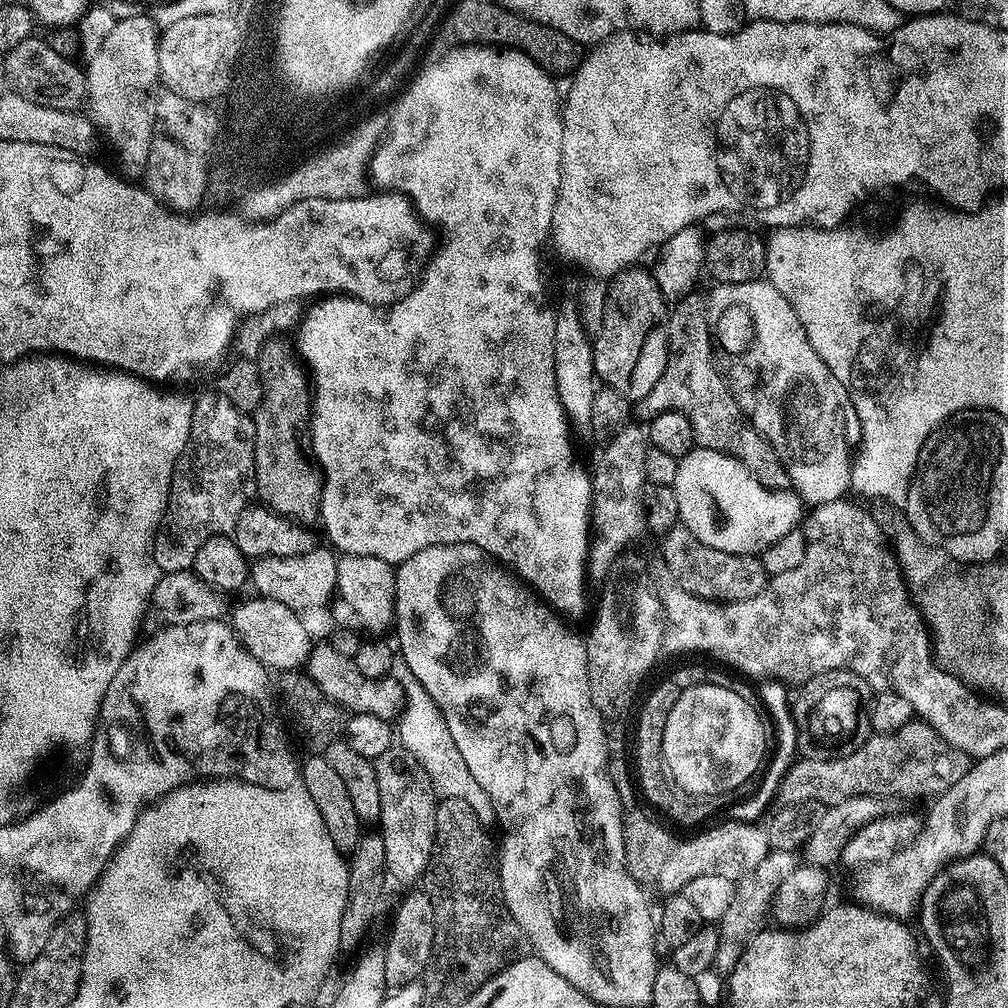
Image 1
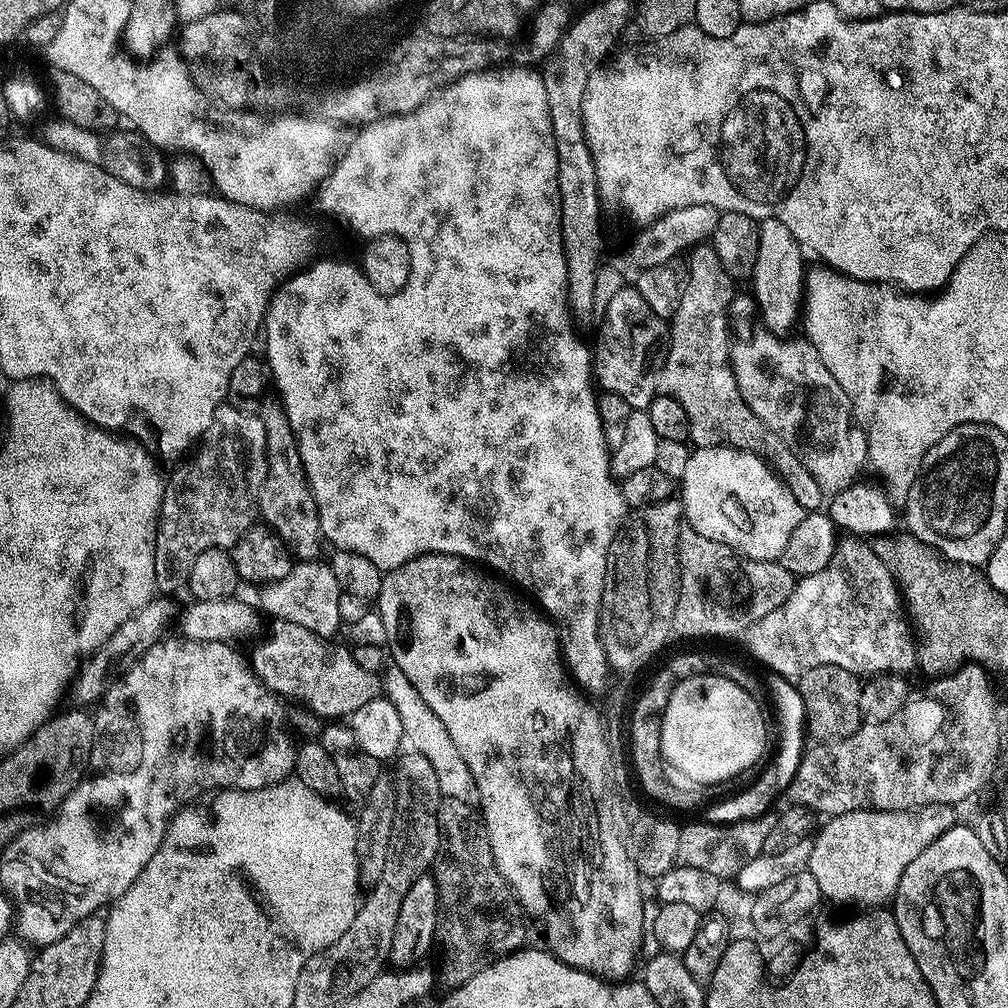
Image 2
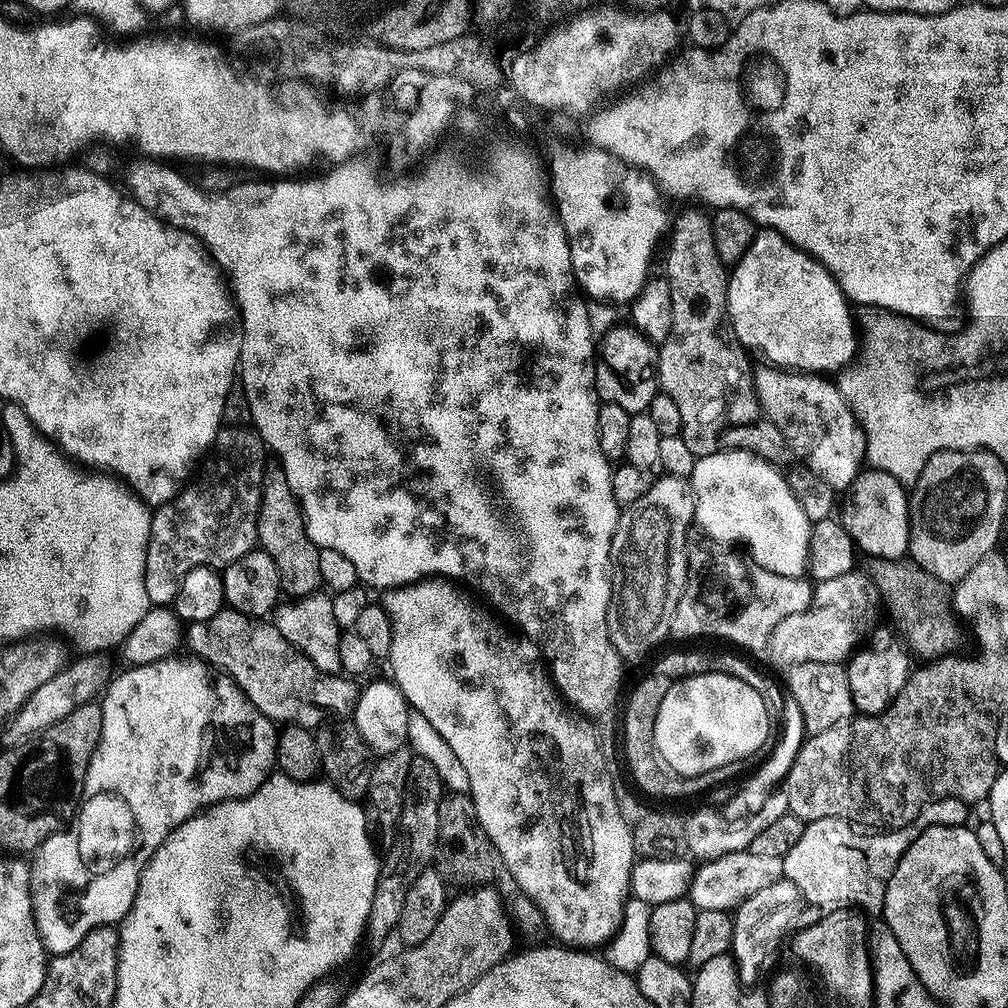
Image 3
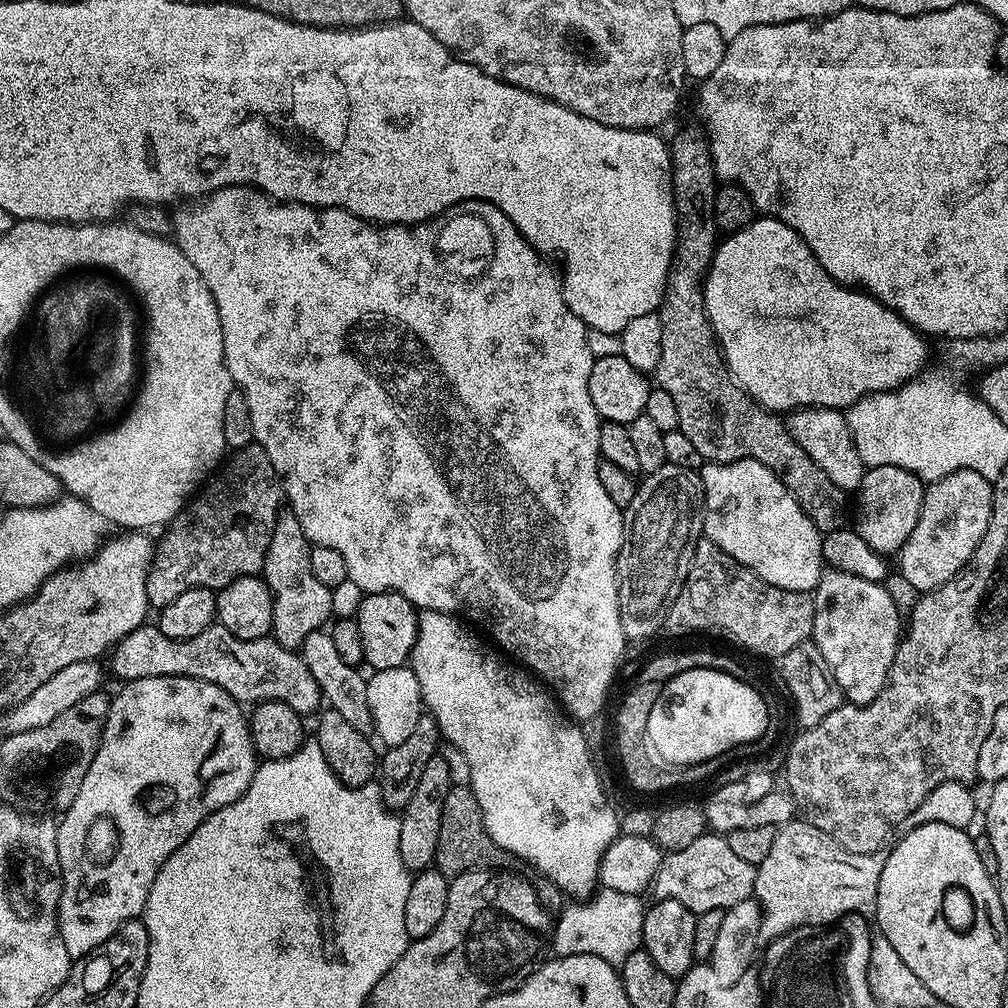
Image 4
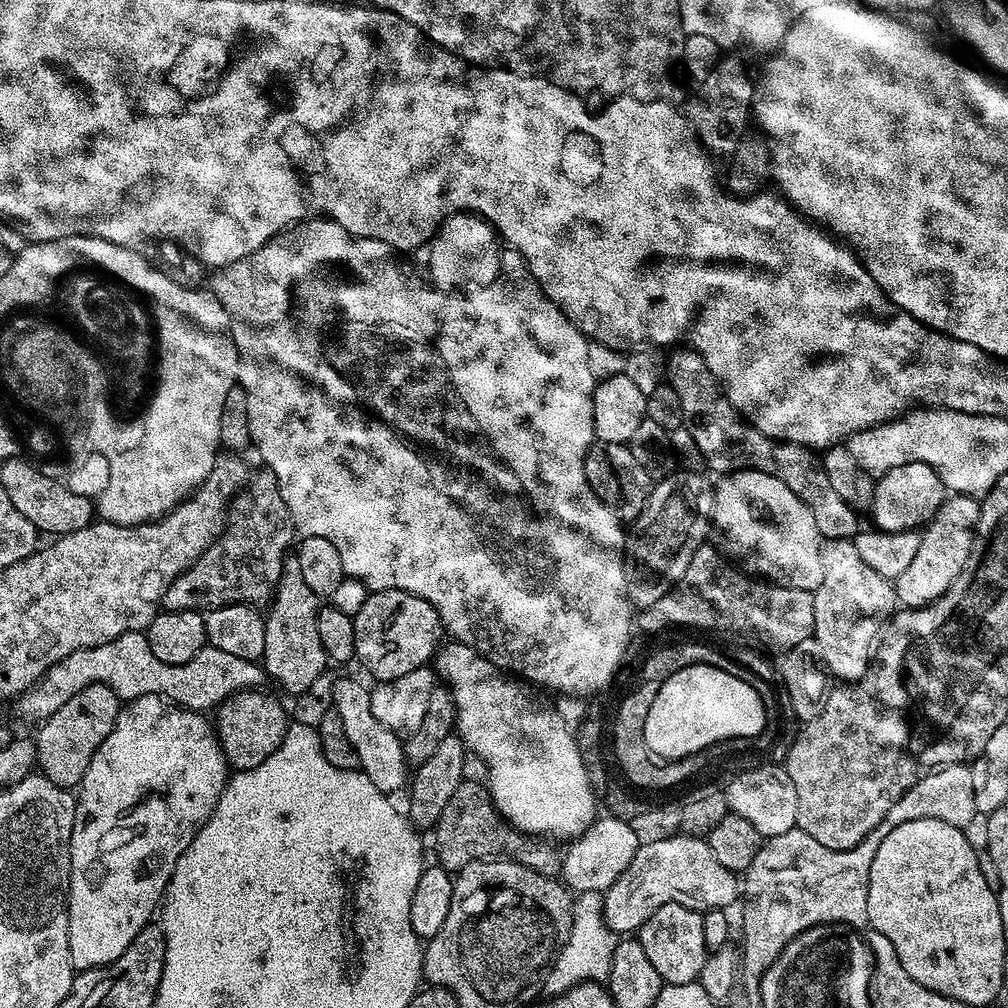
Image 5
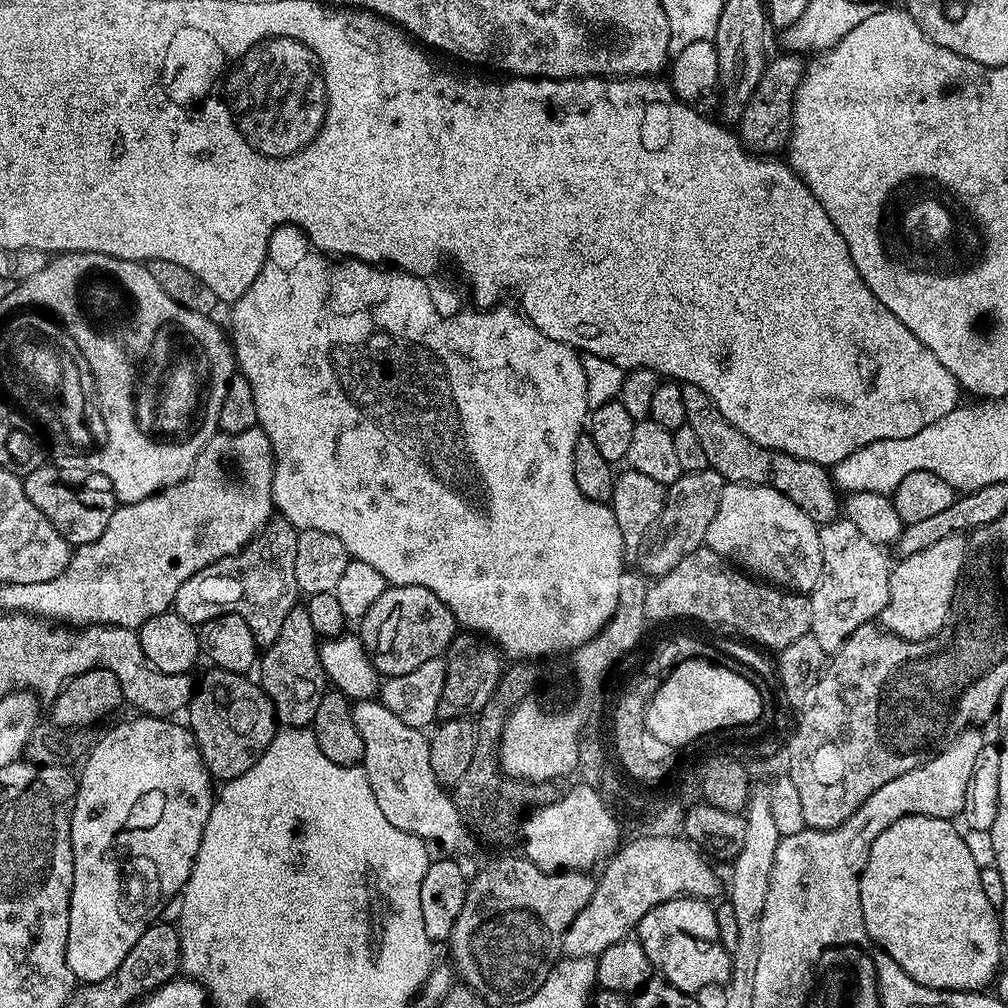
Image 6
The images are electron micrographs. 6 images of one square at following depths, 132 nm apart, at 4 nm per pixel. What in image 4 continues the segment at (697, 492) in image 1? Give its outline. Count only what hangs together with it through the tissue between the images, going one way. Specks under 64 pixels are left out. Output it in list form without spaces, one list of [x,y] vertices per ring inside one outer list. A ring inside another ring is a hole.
[[[739,460],[729,464],[705,463],[699,473],[700,481],[704,484],[704,536],[707,540],[717,544],[739,564],[758,574],[760,580],[770,582],[770,586],[811,593],[826,571],[822,533],[802,510],[802,506],[798,506],[781,480],[757,460]]]

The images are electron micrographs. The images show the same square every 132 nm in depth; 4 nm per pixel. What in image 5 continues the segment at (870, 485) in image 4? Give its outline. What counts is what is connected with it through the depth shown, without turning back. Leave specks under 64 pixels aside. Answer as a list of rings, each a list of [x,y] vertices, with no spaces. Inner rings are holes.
[[[906,462],[906,466],[894,466],[894,470],[886,470],[872,485],[871,523],[881,532],[910,532],[923,529],[934,514],[944,505],[946,489],[942,478],[926,462]]]

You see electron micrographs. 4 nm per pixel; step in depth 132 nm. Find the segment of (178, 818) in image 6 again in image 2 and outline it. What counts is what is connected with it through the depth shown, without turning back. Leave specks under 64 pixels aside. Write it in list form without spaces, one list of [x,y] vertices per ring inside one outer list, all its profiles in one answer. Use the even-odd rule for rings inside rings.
[[[161,638],[156,641],[142,659],[136,661],[133,668],[127,669],[124,675],[115,681],[116,684],[104,696],[104,705],[100,708],[100,713],[95,713],[96,730],[98,733],[98,745],[90,765],[91,775],[81,780],[80,785],[70,793],[62,802],[64,812],[55,813],[56,820],[52,820],[45,826],[32,826],[28,830],[32,836],[24,840],[24,848],[28,848],[28,860],[32,860],[32,872],[40,876],[40,884],[52,892],[52,888],[60,888],[60,892],[76,892],[72,900],[76,904],[68,905],[68,896],[64,895],[64,900],[56,904],[56,916],[60,920],[85,920],[87,916],[95,916],[101,910],[107,909],[109,905],[120,899],[126,890],[132,888],[132,883],[142,874],[146,862],[154,858],[158,846],[162,846],[162,838],[168,829],[168,821],[172,819],[173,809],[168,809],[168,800],[177,800],[177,805],[188,806],[203,794],[204,788],[211,790],[227,790],[230,788],[265,788],[271,784],[277,784],[279,780],[285,779],[296,767],[296,748],[292,740],[288,737],[288,728],[284,725],[284,708],[279,699],[266,687],[261,684],[256,673],[252,671],[249,661],[244,660],[235,652],[231,643],[223,640],[186,640],[175,638],[168,640]]]

